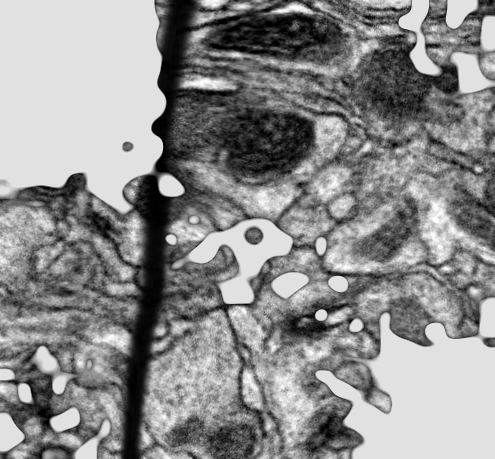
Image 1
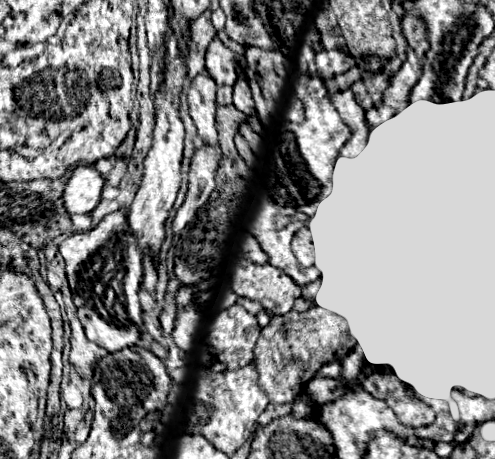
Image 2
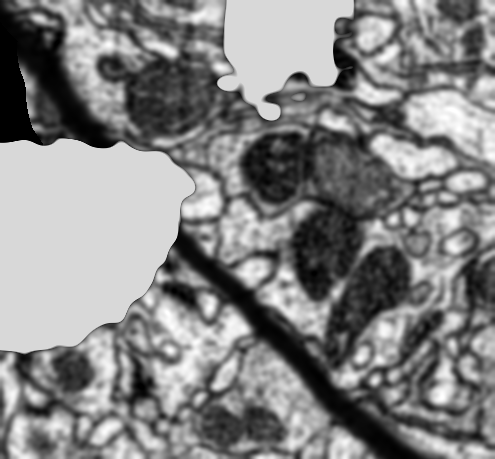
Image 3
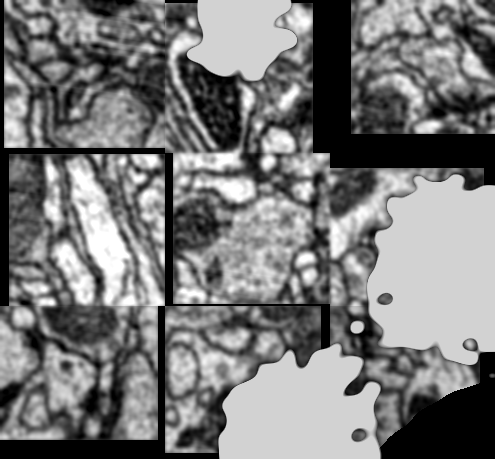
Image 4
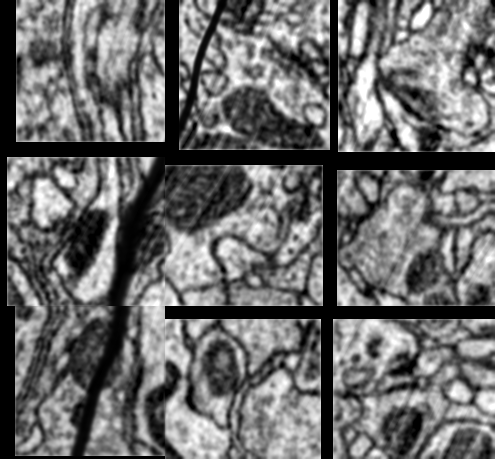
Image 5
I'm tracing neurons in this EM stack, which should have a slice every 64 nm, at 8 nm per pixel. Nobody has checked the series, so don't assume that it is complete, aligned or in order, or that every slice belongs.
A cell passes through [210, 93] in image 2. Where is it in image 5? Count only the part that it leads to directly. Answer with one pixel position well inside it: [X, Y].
[158, 106]

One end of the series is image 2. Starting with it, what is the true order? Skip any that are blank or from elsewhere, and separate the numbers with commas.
2, 4, 1, 3, 5

